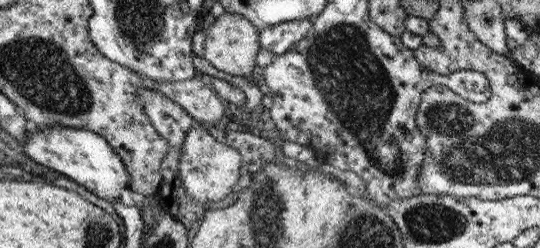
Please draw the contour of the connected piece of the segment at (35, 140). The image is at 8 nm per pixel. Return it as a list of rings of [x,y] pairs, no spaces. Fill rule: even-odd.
[[[56,126],[40,132],[30,132],[25,138],[27,156],[56,172],[68,175],[76,183],[94,191],[105,201],[113,204],[120,200],[120,190],[130,188],[130,174],[118,153],[100,134],[90,130],[74,130]]]

